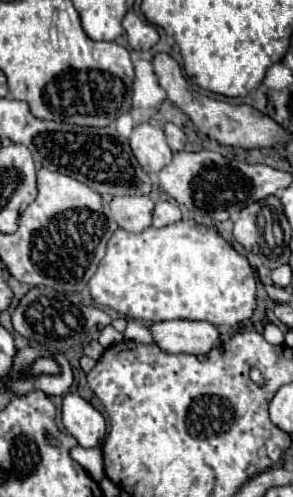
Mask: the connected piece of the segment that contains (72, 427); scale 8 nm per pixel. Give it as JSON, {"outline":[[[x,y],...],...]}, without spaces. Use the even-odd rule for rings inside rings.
{"outline":[[[77,393],[63,397],[63,425],[81,447],[99,447],[107,433],[103,415]]]}

